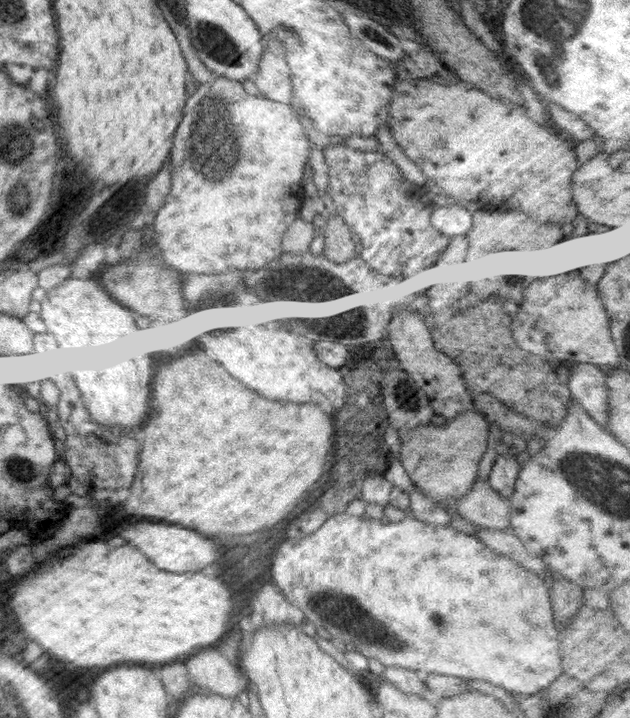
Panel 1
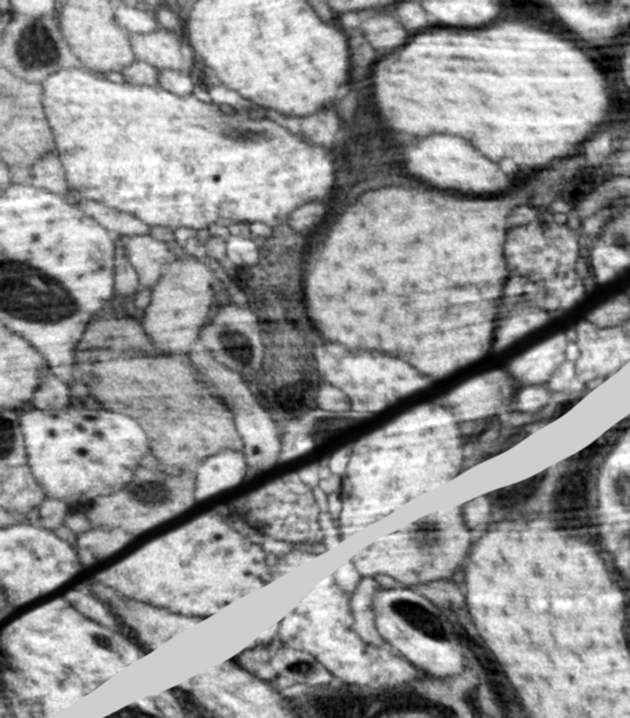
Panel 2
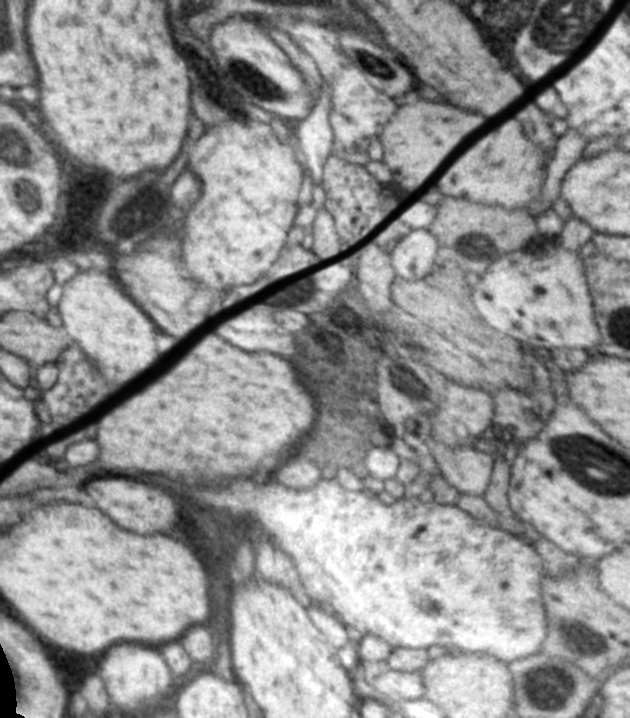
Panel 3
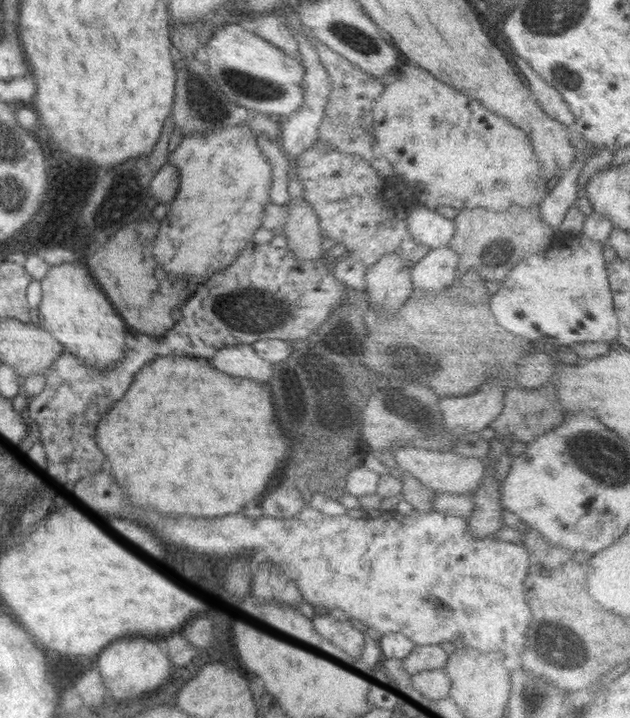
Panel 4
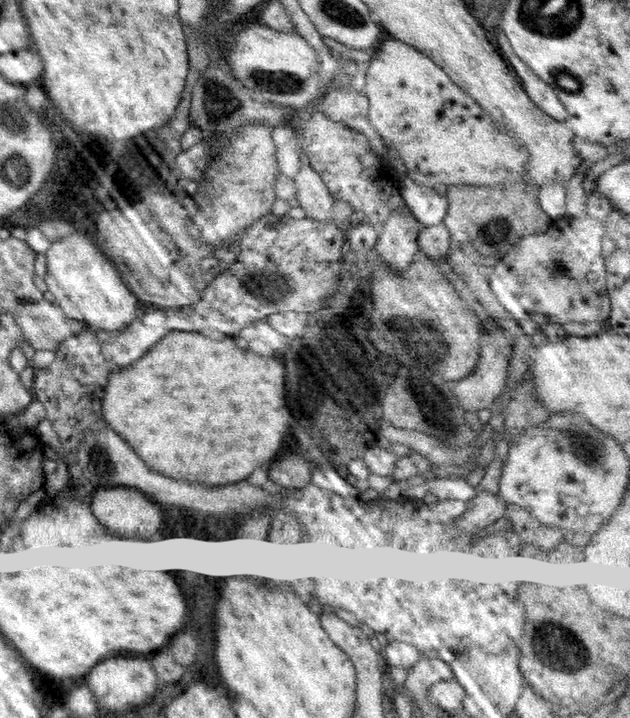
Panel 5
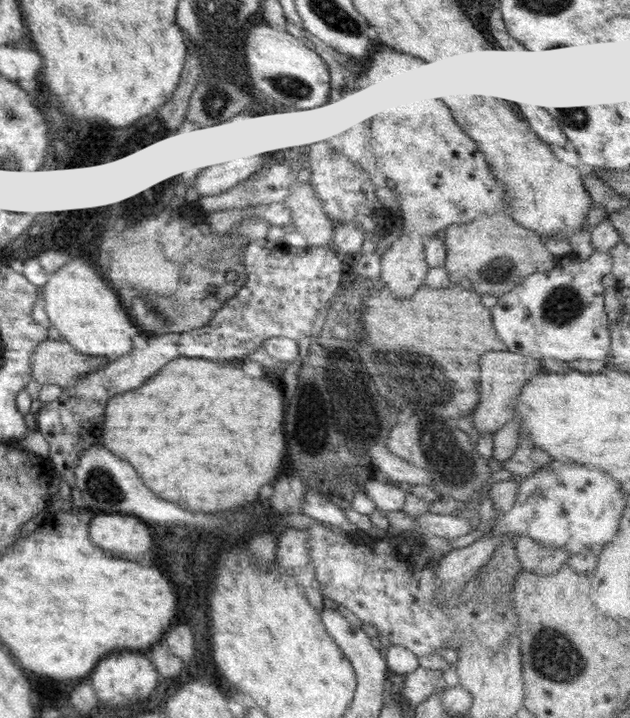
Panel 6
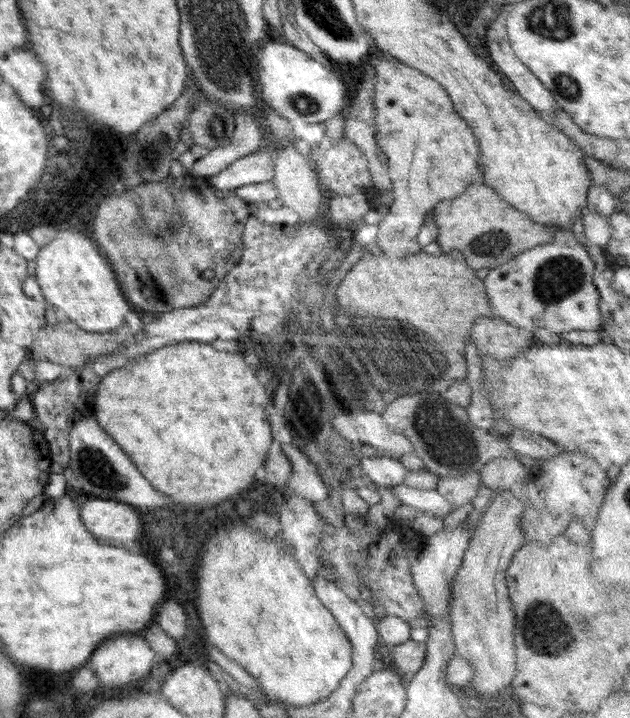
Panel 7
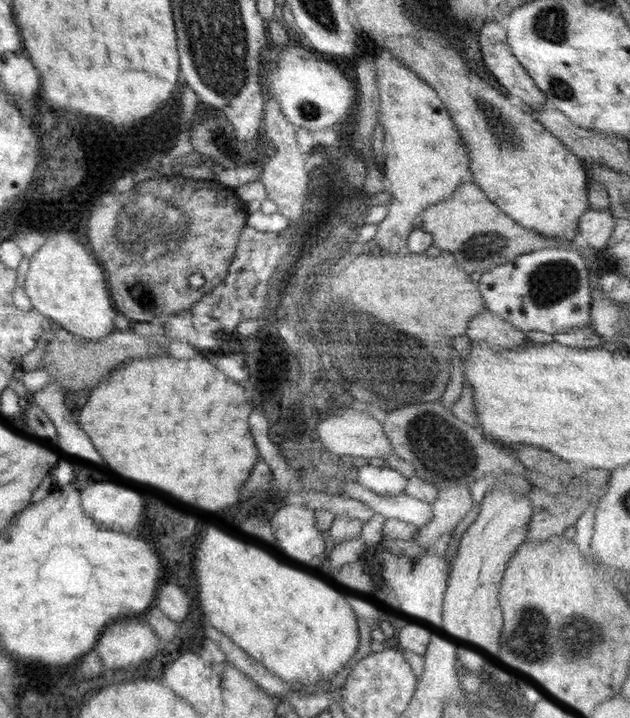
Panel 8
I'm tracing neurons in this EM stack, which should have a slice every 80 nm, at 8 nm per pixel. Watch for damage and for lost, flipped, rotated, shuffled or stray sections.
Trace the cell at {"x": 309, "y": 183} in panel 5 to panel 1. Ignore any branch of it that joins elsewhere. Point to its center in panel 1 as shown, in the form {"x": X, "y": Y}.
{"x": 339, "y": 240}

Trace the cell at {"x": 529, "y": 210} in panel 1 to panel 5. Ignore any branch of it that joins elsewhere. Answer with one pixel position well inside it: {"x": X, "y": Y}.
{"x": 445, "y": 136}

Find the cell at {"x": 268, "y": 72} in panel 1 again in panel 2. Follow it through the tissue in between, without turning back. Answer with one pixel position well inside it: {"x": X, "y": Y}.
{"x": 361, "y": 606}

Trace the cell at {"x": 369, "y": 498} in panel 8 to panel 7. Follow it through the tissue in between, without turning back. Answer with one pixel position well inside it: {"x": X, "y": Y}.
{"x": 426, "y": 501}

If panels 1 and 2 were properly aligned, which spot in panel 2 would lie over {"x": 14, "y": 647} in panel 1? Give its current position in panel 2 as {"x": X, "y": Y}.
{"x": 588, "y": 43}

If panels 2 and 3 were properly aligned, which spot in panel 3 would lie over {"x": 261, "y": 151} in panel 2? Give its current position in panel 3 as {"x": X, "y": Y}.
{"x": 323, "y": 566}

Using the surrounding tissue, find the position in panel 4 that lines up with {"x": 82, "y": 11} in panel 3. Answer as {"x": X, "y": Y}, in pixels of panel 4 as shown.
{"x": 77, "y": 7}

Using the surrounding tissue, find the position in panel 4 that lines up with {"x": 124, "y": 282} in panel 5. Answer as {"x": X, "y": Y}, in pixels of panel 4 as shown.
{"x": 111, "y": 303}

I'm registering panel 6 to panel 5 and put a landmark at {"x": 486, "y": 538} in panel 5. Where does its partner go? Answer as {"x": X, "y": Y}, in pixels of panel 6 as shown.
{"x": 490, "y": 573}

